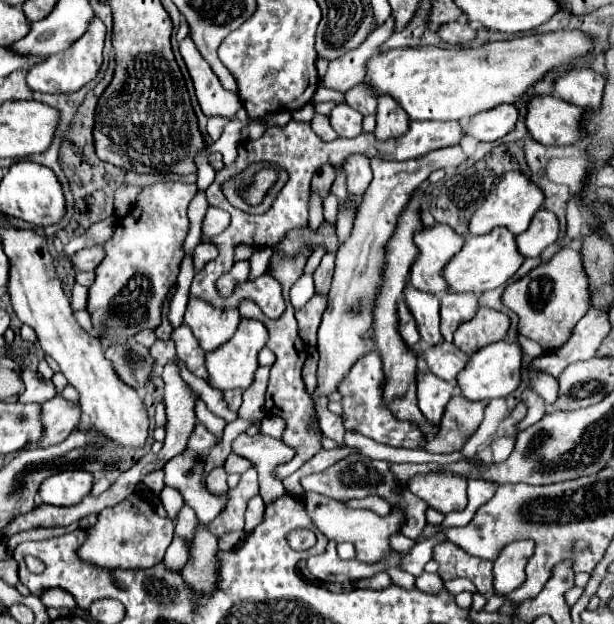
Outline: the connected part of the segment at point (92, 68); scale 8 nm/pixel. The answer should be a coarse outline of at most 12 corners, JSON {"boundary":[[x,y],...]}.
{"boundary":[[91,19],[65,51],[27,73],[41,93],[73,93],[103,63],[105,25]]}

